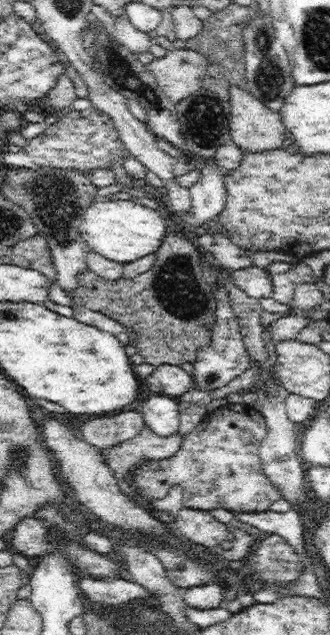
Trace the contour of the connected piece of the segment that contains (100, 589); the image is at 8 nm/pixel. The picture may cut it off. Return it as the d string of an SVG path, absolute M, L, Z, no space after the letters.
M77 577L77 586L85 598L110 609L117 606L123 609L123 604L133 599L153 596L146 588L136 582L131 582L119 577L99 579Z

